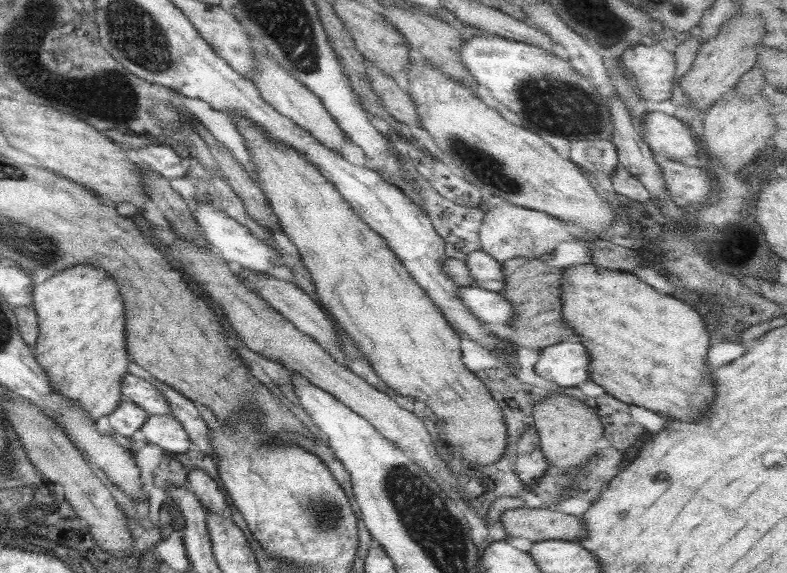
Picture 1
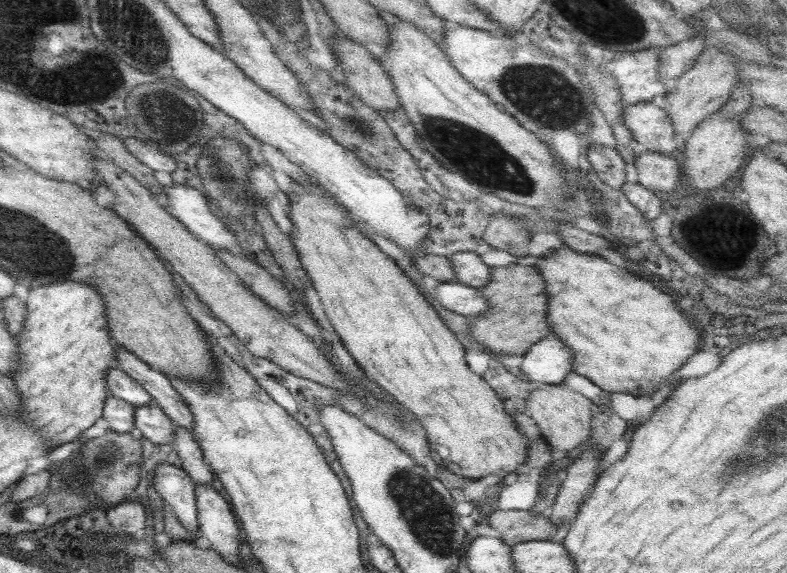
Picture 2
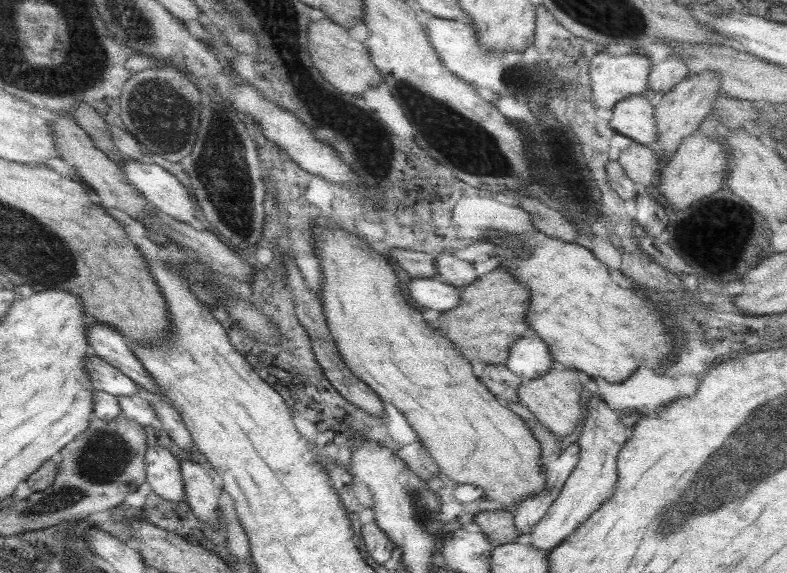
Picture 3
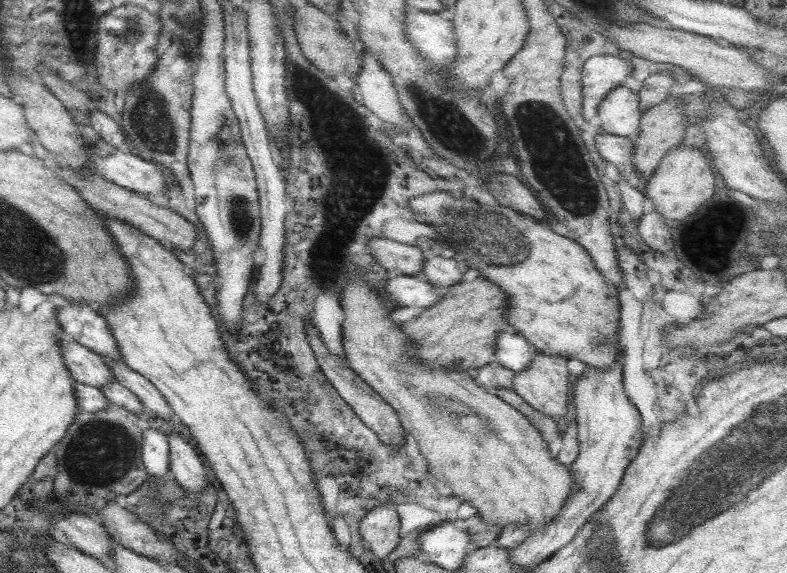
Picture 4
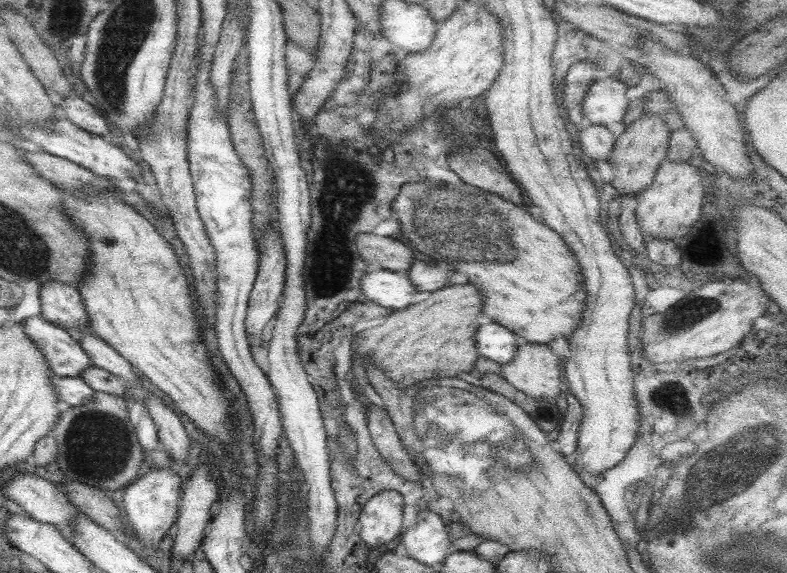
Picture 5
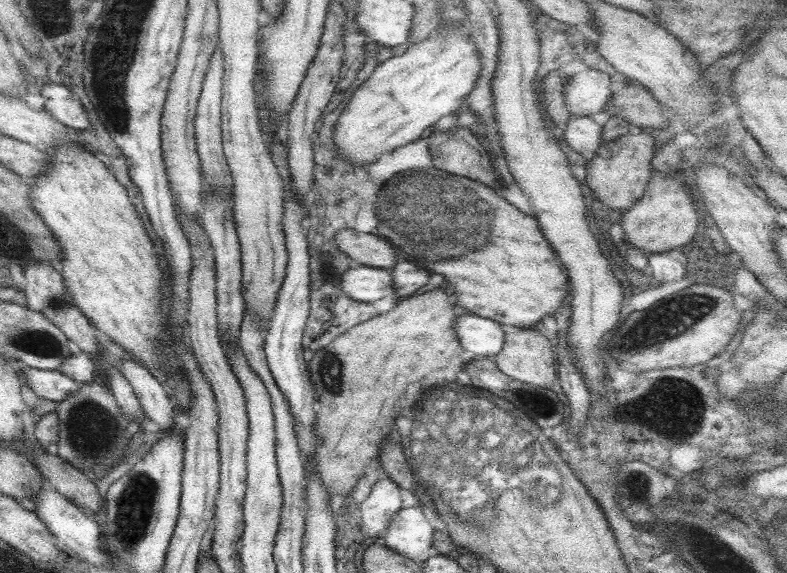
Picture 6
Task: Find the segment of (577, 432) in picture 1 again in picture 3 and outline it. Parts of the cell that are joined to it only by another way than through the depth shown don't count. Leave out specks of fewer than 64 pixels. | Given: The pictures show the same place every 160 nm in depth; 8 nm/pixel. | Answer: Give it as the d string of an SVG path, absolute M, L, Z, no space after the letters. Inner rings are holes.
M554 364L546 373L527 382L522 382L516 388L517 403L520 406L525 406L536 418L536 421L556 434L559 440L570 434L579 420L583 418L585 397L579 396L581 384L578 375L579 373L573 369Z

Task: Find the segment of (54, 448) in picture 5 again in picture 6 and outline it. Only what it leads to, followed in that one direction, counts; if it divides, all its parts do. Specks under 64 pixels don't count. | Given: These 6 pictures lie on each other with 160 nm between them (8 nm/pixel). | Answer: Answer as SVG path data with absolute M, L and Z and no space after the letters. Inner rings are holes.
M99 382L80 384L50 413L39 416L35 422L33 438L42 446L57 445L56 455L94 480L106 475L110 467L123 462L126 446L131 440L124 414L114 402L105 384Z

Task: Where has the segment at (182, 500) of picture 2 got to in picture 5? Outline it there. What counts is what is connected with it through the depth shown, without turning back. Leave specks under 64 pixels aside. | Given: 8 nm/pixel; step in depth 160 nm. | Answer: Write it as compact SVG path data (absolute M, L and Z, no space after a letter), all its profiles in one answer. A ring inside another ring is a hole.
M129 400L126 404L126 415L136 434L136 441L143 452L151 452L158 443L158 438L148 410L143 407L142 402L139 402L139 400Z

